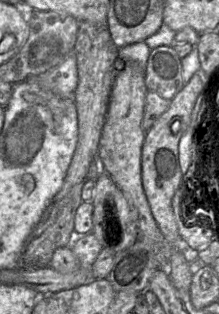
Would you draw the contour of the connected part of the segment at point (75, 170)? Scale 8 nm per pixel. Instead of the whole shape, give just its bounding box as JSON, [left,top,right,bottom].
[19,21,124,267]

